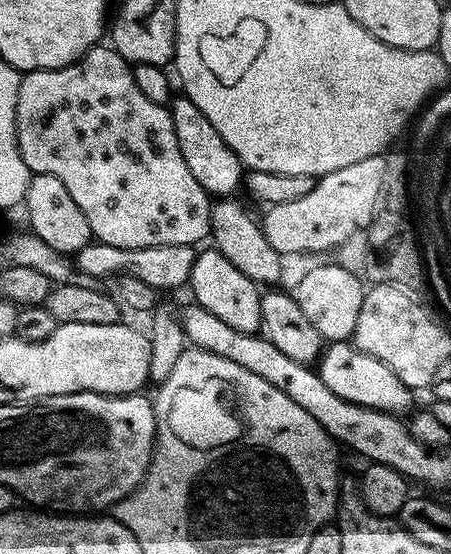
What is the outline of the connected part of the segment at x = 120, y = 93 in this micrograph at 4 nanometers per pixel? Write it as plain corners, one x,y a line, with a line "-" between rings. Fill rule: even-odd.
112,46
92,47
83,58
72,63
70,67
60,67
50,71
27,71
22,74
17,98
17,144
23,161
33,175
50,175
59,177
59,181
63,181
63,186
67,189
67,193
71,193
75,205
83,209
83,217
87,217
96,242
137,250
151,246
197,245
201,238
209,235
211,196
209,192
202,189
199,181
195,181
195,177
191,177
191,169
187,169
187,161
183,161
179,141
175,141
175,125
170,108
143,97
139,85
135,85
133,67
120,53
114,51

